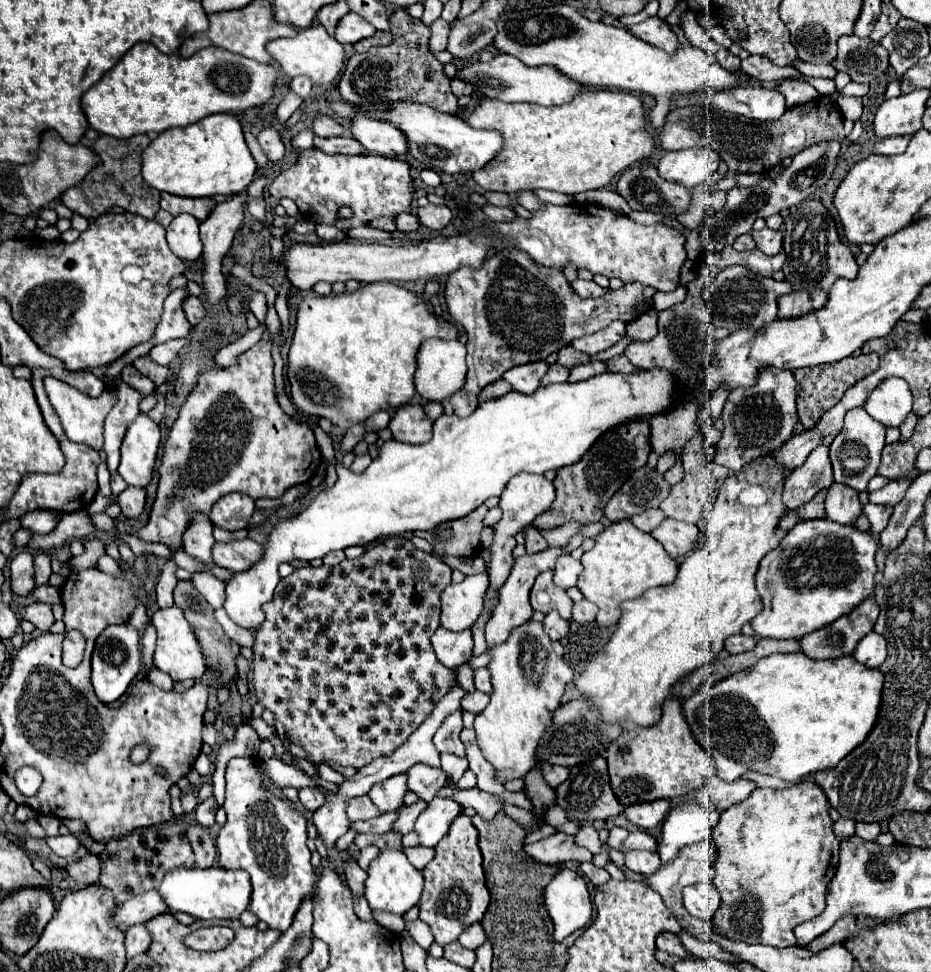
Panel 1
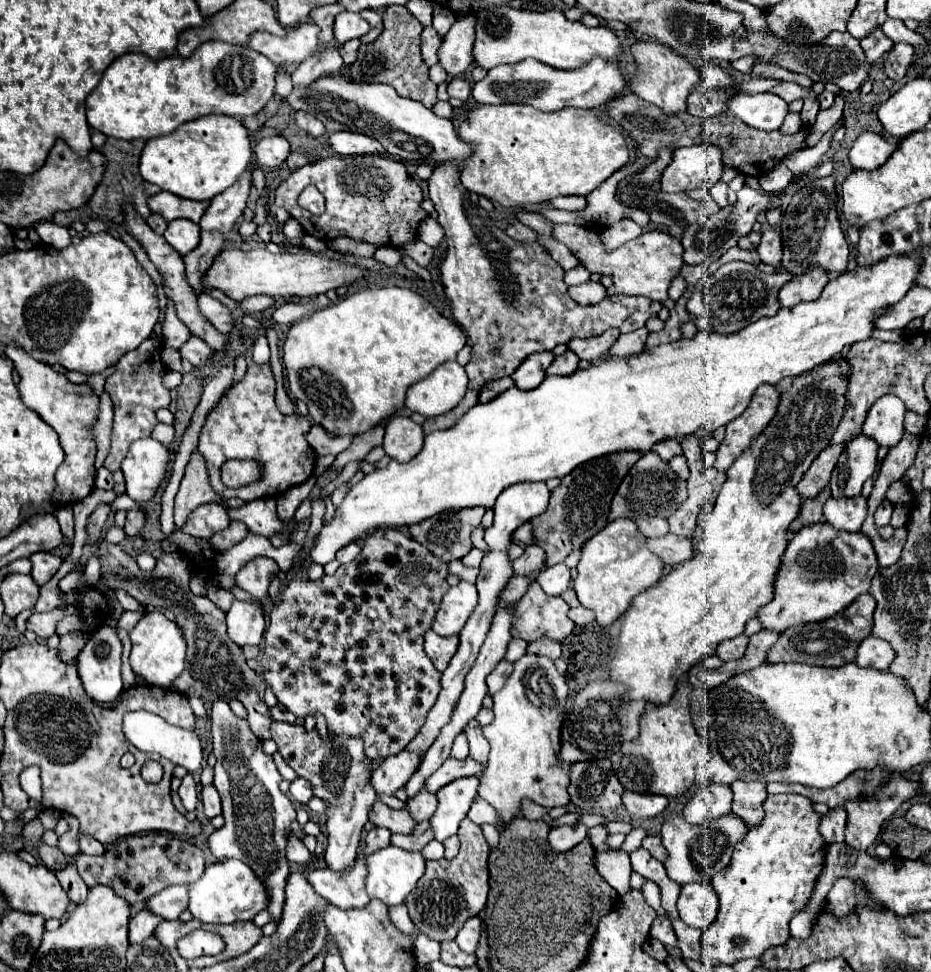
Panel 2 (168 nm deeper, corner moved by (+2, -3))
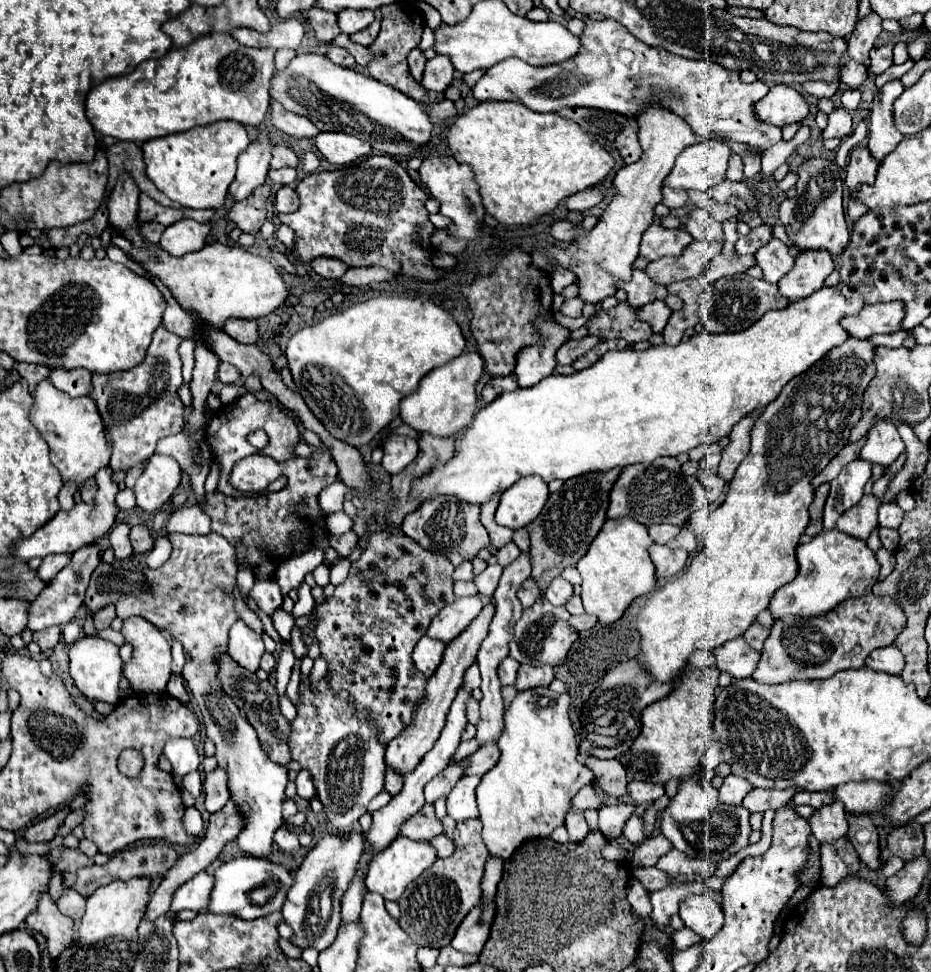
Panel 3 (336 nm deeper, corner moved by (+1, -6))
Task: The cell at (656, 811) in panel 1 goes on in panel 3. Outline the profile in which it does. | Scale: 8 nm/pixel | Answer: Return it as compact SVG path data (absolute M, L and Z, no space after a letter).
M632 781L628 785L628 797L636 805L650 805L664 795L662 785L652 785L650 781Z

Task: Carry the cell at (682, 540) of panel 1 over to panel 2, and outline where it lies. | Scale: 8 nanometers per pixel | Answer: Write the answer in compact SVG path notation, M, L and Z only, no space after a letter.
M665 534L655 540L647 540L647 548L661 558L667 566L677 566L693 556L691 540L675 534Z

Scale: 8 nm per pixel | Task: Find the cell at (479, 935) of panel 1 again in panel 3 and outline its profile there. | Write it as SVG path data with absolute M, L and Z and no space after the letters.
M486 903L476 905L476 909L472 909L468 913L466 921L462 921L462 925L456 931L450 945L462 953L476 953L478 955L482 951L484 943L488 941L494 909L496 909L494 903L492 905L486 905Z

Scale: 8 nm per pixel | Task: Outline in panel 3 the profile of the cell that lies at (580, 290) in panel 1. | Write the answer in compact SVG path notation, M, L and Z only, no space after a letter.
M574 297L574 299L566 299L560 311L568 317L580 317L582 309L584 309L584 301L580 297Z

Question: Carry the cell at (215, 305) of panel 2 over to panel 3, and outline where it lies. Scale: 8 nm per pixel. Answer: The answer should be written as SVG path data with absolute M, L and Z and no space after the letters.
M226 319L222 327L230 337L234 337L240 343L256 343L258 341L258 327L252 319Z

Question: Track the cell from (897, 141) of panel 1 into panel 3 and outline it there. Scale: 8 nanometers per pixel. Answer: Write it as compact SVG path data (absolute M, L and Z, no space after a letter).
M866 145L854 147L850 151L850 155L852 155L852 161L848 161L846 183L848 183L850 191L856 193L856 185L860 185L860 183L872 183L876 179L878 161L872 157L872 153L870 153L870 149Z

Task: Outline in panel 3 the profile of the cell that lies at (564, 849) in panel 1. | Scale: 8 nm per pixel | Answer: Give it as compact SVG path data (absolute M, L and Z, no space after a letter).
M570 811L566 815L566 829L568 829L568 837L570 837L570 843L582 843L584 837L588 835L588 825L584 821L584 815L582 811Z

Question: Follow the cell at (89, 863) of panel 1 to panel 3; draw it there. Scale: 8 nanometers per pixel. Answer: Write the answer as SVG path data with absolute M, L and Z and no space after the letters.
M74 887L64 889L64 893L58 899L58 907L64 915L72 917L74 921L80 921L84 915L84 907L86 907L86 897L82 897Z

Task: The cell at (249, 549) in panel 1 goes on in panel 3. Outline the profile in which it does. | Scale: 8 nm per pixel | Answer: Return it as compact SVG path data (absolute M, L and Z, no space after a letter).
M274 577L256 579L254 587L250 591L250 597L258 603L260 611L264 611L266 615L272 615L272 611L282 605L282 593L280 593L280 587Z

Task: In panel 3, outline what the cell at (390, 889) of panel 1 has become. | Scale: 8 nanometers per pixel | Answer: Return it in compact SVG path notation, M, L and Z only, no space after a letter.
M396 837L384 851L380 851L370 867L368 867L368 875L366 875L366 887L374 893L380 893L386 901L398 901L400 895L404 893L404 889L416 881L422 871L426 871L432 863L436 861L436 851L430 847L430 843L426 841L412 841L412 839L404 839L404 837Z

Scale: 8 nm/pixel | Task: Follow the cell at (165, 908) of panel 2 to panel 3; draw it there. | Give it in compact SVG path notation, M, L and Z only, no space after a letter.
M200 871L190 881L180 885L172 895L170 911L178 913L184 909L192 909L196 913L204 911L204 905L208 905L208 893L212 891L212 875L208 871Z

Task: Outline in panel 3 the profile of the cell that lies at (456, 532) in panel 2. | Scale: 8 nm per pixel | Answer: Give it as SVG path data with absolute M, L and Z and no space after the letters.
M438 497L436 501L426 501L414 513L404 517L402 531L424 549L448 557L452 565L460 565L466 559L472 561L482 547L490 547L488 531L480 523L480 507L468 505L456 497Z

